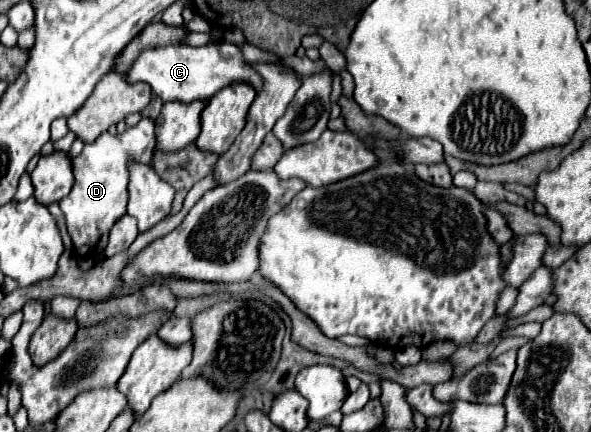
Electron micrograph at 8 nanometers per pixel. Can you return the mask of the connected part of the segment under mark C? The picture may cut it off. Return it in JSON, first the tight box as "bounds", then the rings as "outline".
{"bounds":[129,42,265,104],"outline":[[[217,42],[207,46],[181,44],[181,46],[143,50],[129,70],[129,80],[151,84],[153,92],[161,96],[163,102],[183,102],[183,104],[195,100],[209,100],[219,90],[235,82],[247,82],[257,94],[263,90],[265,84],[261,74],[253,68],[253,64],[249,64],[243,58],[241,48],[229,42]]]}

